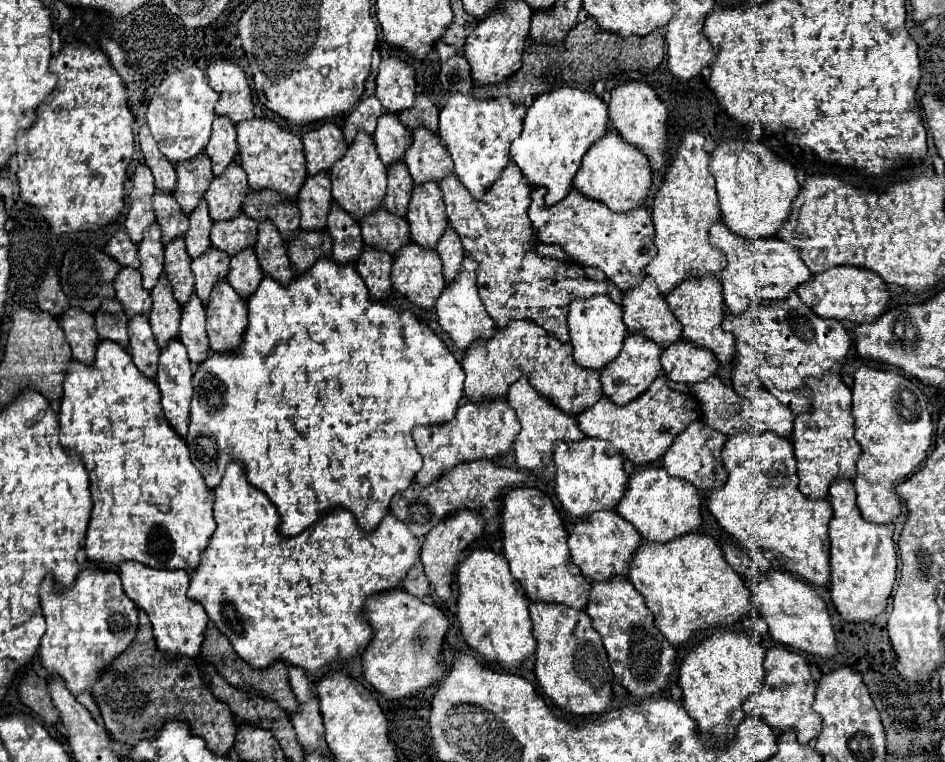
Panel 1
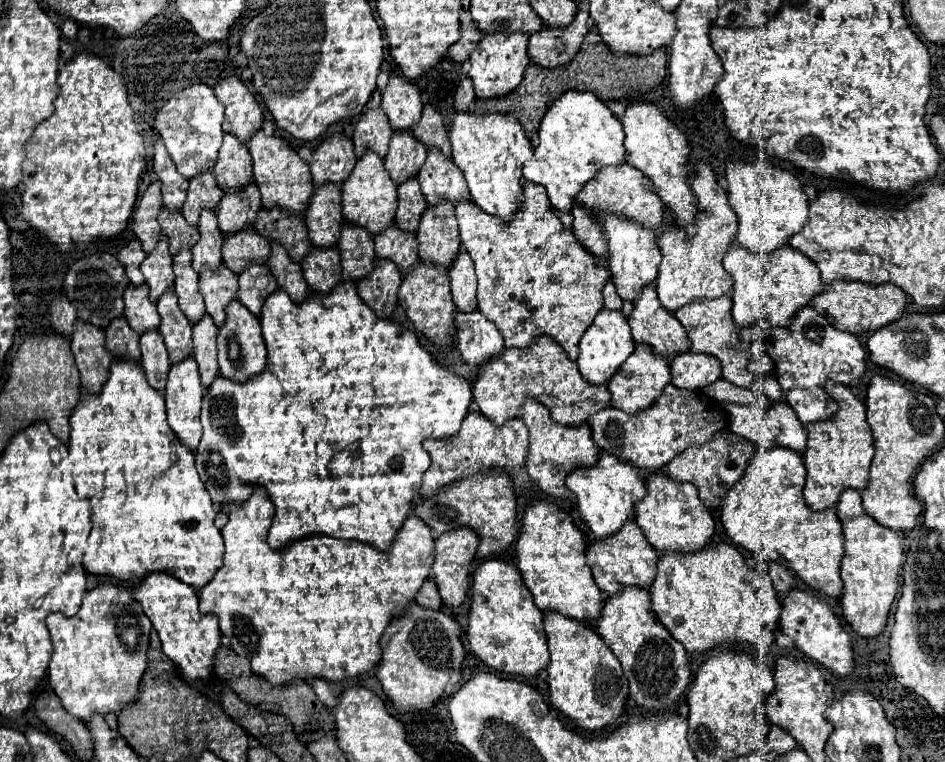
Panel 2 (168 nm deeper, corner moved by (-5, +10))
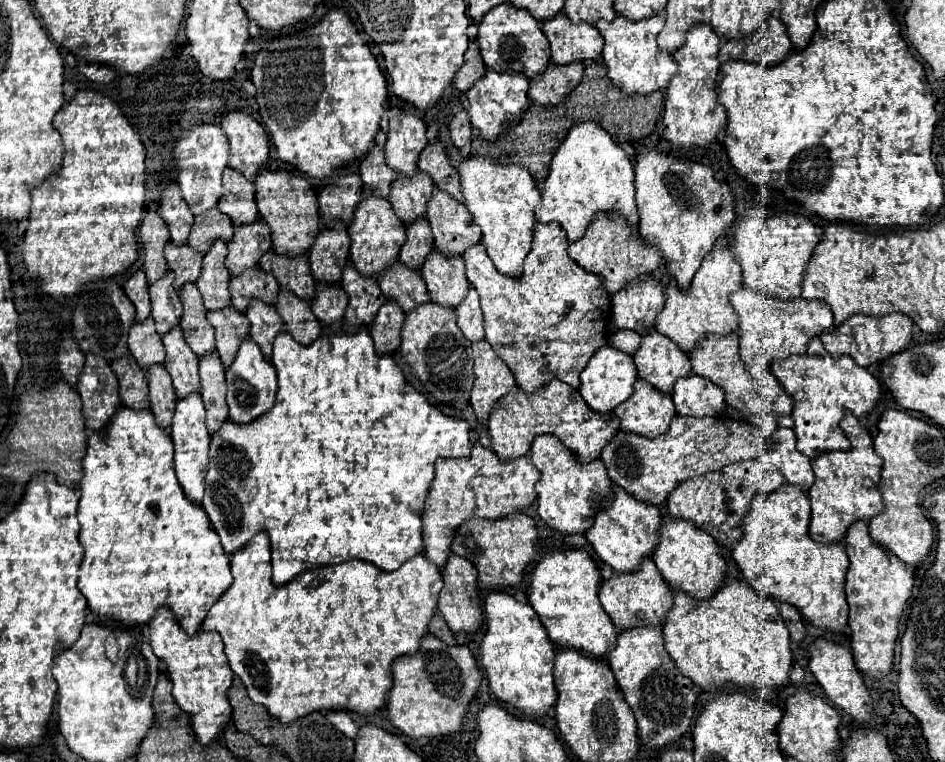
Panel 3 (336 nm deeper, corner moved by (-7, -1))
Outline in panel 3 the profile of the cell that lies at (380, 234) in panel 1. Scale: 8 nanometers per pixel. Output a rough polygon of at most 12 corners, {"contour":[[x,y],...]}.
{"contour":[[395,262],[377,278],[407,314],[429,300],[417,270]]}

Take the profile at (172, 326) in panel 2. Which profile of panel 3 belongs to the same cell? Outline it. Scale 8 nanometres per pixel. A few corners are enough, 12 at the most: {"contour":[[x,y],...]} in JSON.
{"contour":[[179,328],[165,338],[177,398],[201,390],[199,358]]}

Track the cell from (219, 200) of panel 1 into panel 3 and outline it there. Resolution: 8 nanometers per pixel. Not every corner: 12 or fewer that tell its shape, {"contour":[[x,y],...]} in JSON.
{"contour":[[263,220],[235,228],[227,244],[227,270],[257,268],[271,248]]}

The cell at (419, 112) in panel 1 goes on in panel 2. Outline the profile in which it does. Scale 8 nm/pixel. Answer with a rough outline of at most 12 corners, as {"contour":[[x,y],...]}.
{"contour":[[433,105],[423,107],[411,131],[429,147],[451,157],[443,117]]}

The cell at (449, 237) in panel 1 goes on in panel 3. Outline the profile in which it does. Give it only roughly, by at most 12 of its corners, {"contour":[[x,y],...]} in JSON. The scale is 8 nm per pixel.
{"contour":[[469,288],[457,324],[469,342],[485,338],[479,296]]}

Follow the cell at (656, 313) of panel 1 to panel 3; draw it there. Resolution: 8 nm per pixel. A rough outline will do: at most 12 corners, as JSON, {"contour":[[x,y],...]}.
{"contour":[[659,332],[643,336],[639,378],[663,394],[691,374],[689,356]]}

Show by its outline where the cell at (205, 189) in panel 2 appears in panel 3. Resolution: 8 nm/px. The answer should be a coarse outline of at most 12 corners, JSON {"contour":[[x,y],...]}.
{"contour":[[219,210],[195,218],[189,246],[209,252],[215,240],[233,238],[231,220]]}

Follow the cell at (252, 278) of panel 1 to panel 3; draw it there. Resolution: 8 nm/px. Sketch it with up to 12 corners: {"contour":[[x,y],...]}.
{"contour":[[253,300],[247,308],[251,338],[271,360],[273,340],[283,330],[275,306]]}

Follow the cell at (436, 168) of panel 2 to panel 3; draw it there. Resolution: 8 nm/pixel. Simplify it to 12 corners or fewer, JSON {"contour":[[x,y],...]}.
{"contour":[[433,190],[427,220],[435,248],[463,256],[481,242],[471,212]]}

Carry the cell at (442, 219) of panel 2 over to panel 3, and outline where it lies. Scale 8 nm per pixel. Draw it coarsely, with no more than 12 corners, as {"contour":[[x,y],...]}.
{"contour":[[433,250],[421,268],[431,302],[457,308],[469,292],[463,258]]}

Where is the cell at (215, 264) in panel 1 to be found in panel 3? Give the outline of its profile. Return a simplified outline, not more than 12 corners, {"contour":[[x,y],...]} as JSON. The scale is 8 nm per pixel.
{"contour":[[233,306],[207,314],[225,368],[249,336],[249,320]]}

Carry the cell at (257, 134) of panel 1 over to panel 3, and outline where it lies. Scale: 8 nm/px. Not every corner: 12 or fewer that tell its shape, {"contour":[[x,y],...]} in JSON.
{"contour":[[261,170],[257,210],[275,254],[307,254],[317,194],[297,172]]}

